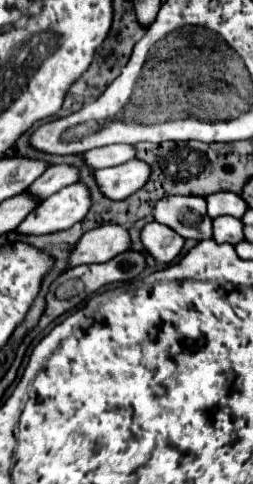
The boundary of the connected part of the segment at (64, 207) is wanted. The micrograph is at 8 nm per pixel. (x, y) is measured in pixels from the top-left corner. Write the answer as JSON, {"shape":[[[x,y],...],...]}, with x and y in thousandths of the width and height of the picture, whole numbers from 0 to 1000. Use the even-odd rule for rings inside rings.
{"shape":[[[332,376],[245,388],[237,397],[182,409],[134,438],[103,446],[71,479],[87,483],[206,483],[229,475],[285,471],[356,434],[356,388]]]}

